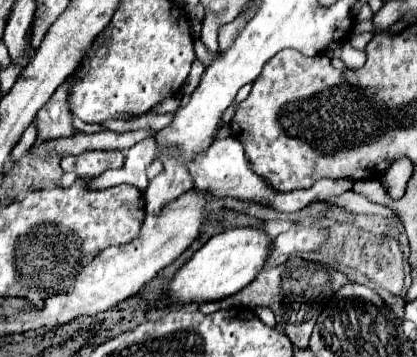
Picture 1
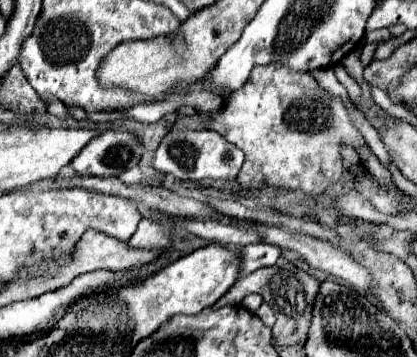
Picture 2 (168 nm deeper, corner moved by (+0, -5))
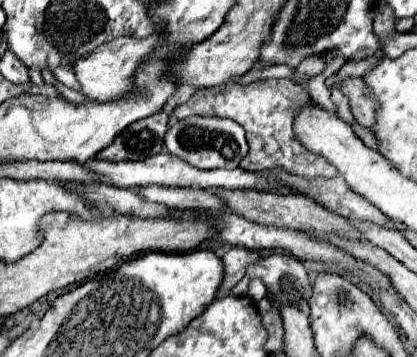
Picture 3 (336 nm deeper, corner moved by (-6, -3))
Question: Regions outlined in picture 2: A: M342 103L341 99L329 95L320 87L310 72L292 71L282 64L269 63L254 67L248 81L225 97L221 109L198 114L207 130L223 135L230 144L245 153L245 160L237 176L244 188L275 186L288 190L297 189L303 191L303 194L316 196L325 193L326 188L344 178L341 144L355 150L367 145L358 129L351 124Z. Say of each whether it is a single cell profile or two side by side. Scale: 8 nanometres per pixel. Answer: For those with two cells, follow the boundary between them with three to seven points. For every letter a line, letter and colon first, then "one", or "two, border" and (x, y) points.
A: one

